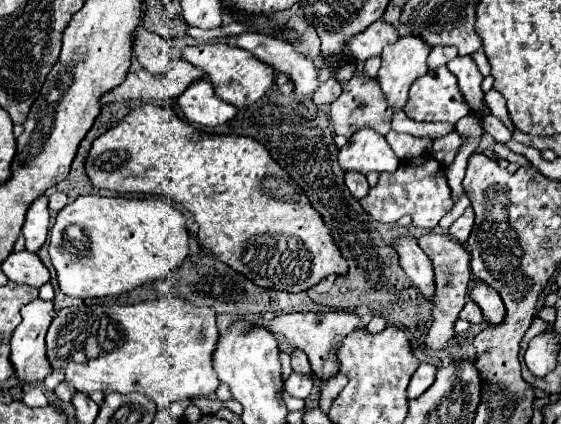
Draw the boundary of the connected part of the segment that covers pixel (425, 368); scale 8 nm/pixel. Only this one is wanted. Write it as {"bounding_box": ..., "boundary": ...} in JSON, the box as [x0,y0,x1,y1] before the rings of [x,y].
{"bounding_box":[408,363,436,399],"boundary":[[[422,363],[416,369],[416,373],[412,375],[410,385],[408,385],[408,399],[420,397],[434,383],[434,371],[436,371],[436,367],[430,363]]]}

